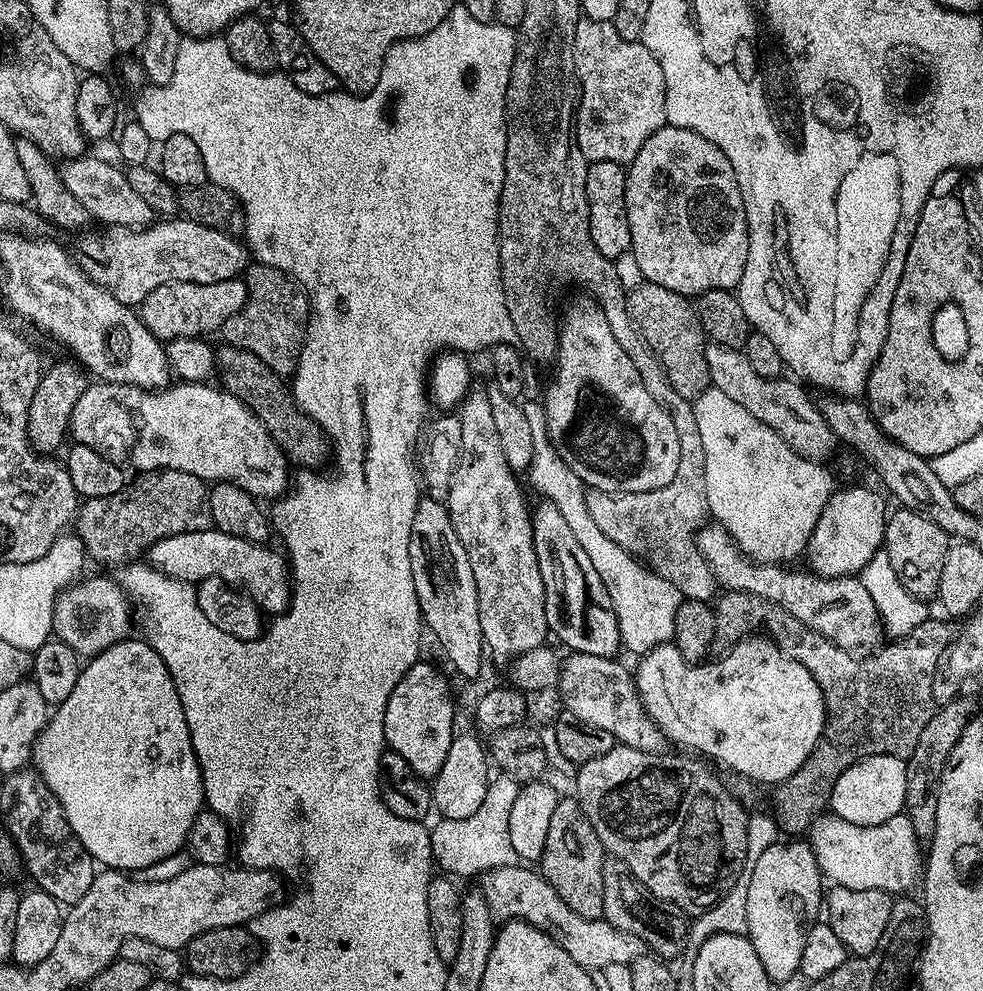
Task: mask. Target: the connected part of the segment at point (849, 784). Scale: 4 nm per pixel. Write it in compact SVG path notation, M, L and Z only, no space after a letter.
M878 754L870 758L862 758L834 782L830 808L846 822L858 826L878 826L890 818L904 812L906 802L906 770L905 757Z

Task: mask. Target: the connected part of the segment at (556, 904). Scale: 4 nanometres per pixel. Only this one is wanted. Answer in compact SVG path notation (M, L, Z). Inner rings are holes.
M519 862L492 868L484 872L478 881L478 890L486 898L486 906L490 906L493 921L524 920L554 938L554 942L558 942L558 946L562 946L562 950L566 950L566 954L570 954L578 966L589 970L603 970L614 963L630 966L638 957L645 955L644 944L634 938L634 934L618 930L609 920L591 920L582 918L582 914L574 914L558 890L554 890L554 886L550 886L550 882L546 882L546 878L535 867Z

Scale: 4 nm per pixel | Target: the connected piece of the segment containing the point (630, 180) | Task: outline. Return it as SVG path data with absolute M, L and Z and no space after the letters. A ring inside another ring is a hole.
M665 126L656 131L638 150L632 163L626 168L626 214L630 222L630 249L631 259L636 259L636 268L641 272L643 279L649 284L666 286L666 290L674 290L674 294L682 294L689 298L701 296L706 290L726 288L735 289L742 278L742 270L746 270L746 254L748 253L748 223L746 222L746 206L742 202L742 190L738 190L738 178L734 178L734 166L730 166L730 158L714 146L702 134L685 128Z

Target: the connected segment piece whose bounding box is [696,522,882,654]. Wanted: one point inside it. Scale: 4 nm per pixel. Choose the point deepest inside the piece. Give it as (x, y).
(840, 609)

